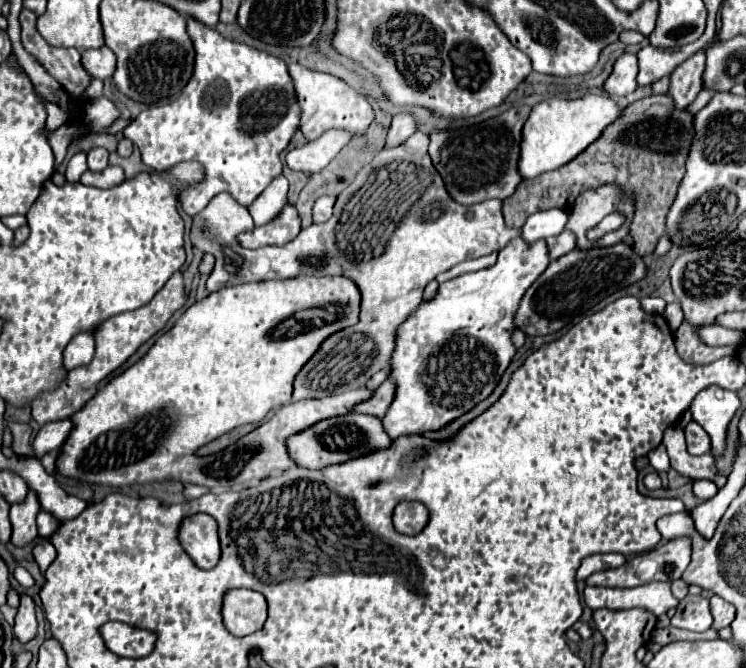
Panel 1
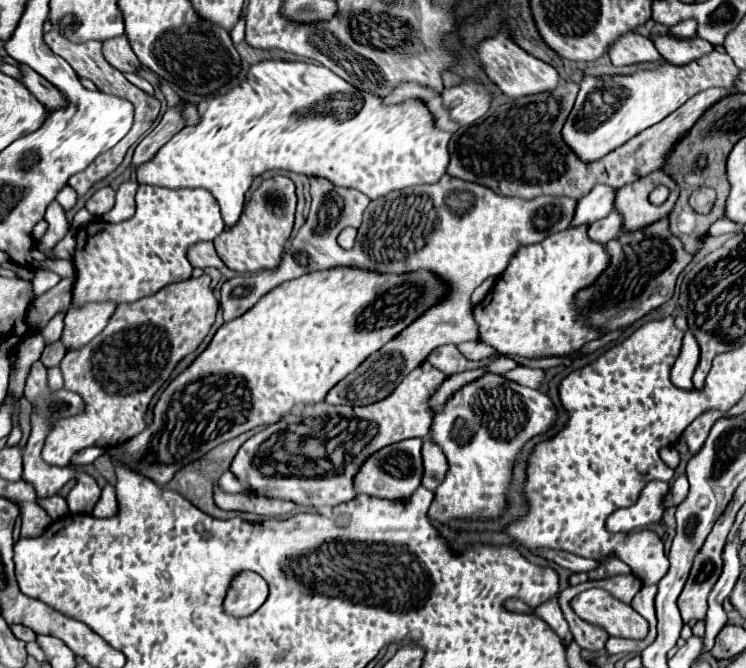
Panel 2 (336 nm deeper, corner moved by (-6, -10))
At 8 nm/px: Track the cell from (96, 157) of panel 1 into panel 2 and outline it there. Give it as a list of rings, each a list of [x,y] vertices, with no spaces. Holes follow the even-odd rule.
[[[110,187],[98,189],[98,191],[86,201],[86,209],[88,209],[94,217],[106,215],[112,207],[114,207],[114,191],[112,191]]]

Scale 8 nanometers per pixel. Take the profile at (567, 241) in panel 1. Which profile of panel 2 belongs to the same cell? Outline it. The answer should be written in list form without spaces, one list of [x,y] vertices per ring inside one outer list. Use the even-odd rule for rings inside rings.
[[[612,211],[608,217],[594,221],[590,225],[590,239],[596,239],[598,243],[608,243],[610,239],[616,239],[622,233],[622,215],[618,211]]]

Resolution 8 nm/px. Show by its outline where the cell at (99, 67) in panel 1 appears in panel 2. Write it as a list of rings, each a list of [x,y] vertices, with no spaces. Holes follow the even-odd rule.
[[[126,35],[104,41],[104,57],[110,65],[114,65],[122,73],[136,73],[140,69],[140,61],[134,55]]]

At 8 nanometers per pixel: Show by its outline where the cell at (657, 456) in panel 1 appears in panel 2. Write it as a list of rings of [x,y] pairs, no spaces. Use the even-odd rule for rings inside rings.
[[[664,447],[664,449],[660,451],[660,457],[662,457],[662,461],[664,461],[668,467],[672,467],[672,469],[676,469],[678,463],[680,463],[680,453],[676,451],[676,447]]]

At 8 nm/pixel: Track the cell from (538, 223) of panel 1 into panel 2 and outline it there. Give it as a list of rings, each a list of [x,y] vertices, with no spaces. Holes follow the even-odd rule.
[[[608,185],[594,187],[588,195],[584,195],[578,201],[572,225],[594,223],[594,221],[606,217],[614,209],[614,197],[616,197],[616,189],[614,187],[608,187]]]

